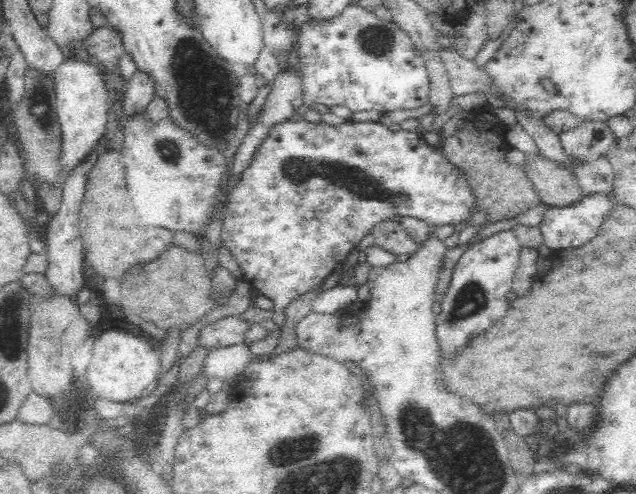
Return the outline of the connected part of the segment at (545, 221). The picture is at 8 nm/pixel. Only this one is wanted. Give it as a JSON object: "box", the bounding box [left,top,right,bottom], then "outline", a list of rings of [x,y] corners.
{"box":[537,192,615,252],"outline":[[[612,192],[612,198],[610,199],[608,199],[608,197],[604,197],[604,195],[586,195],[578,204],[574,204],[574,206],[549,206],[544,211],[542,221],[537,225],[543,238],[543,244],[547,246],[552,252],[556,249],[576,248],[581,244],[586,244],[586,242],[588,242],[592,236],[596,236],[596,232],[598,232],[598,228],[600,228],[600,224],[602,224],[602,220],[604,220],[604,216],[608,214],[608,210],[612,208],[612,206],[615,206],[615,204],[612,202],[613,198],[614,192]]]}

